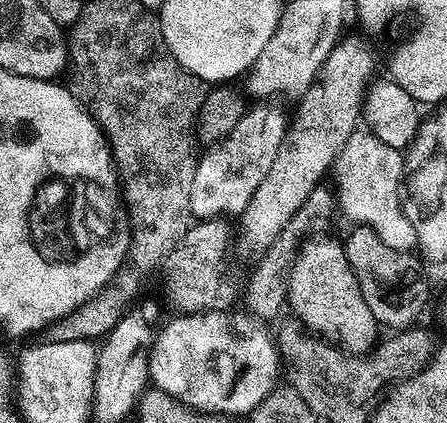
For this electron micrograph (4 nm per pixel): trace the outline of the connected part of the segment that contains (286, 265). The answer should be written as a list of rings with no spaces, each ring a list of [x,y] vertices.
[[[324,186],[317,187],[309,195],[309,200],[300,207],[297,211],[296,218],[292,220],[291,225],[287,226],[285,230],[279,233],[279,237],[274,241],[270,247],[264,248],[260,252],[261,260],[253,267],[253,272],[249,275],[249,280],[246,281],[245,287],[243,283],[243,299],[245,295],[244,306],[248,308],[250,312],[258,320],[270,321],[277,314],[280,313],[281,307],[286,306],[289,297],[289,274],[293,269],[293,263],[297,260],[297,254],[299,252],[299,242],[297,238],[304,233],[308,227],[313,227],[316,223],[321,223],[329,215],[329,197],[331,201],[331,195],[325,192]]]

